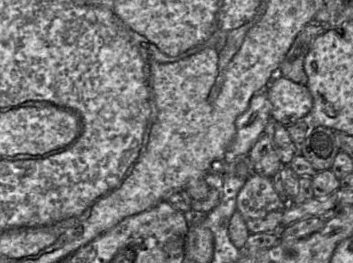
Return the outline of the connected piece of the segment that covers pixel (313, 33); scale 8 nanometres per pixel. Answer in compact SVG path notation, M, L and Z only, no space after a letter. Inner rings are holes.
M316 21L307 24L295 37L284 60L280 64L279 74L298 84L306 85L307 75L304 70L304 59L313 41L325 32L324 27Z

